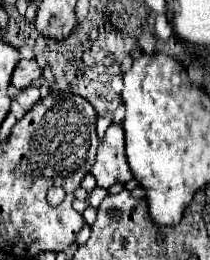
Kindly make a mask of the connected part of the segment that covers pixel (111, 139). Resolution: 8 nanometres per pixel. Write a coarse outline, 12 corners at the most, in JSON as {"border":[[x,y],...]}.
{"border":[[109,125],[89,171],[97,187],[127,183],[123,127]]}

